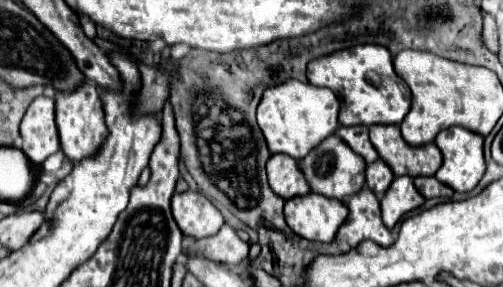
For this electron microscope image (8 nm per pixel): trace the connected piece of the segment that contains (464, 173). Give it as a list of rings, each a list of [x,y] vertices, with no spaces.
[[[450,127],[440,131],[434,143],[444,155],[444,163],[434,177],[458,193],[472,191],[486,173],[482,135],[464,127]]]

